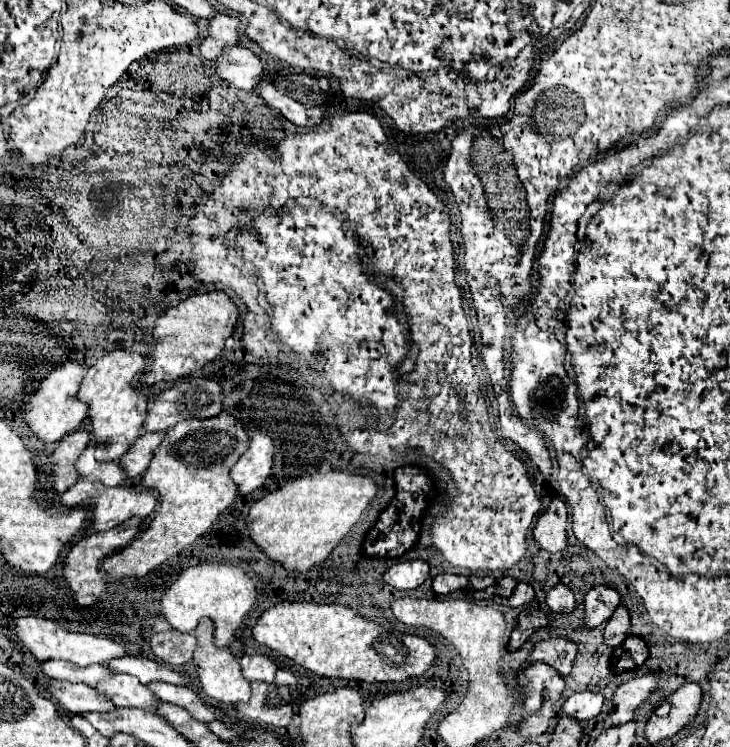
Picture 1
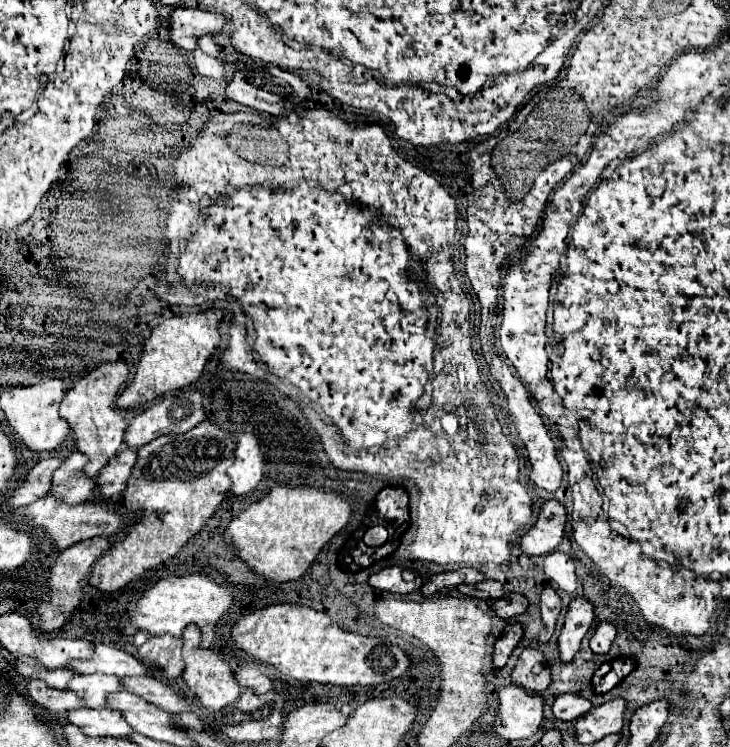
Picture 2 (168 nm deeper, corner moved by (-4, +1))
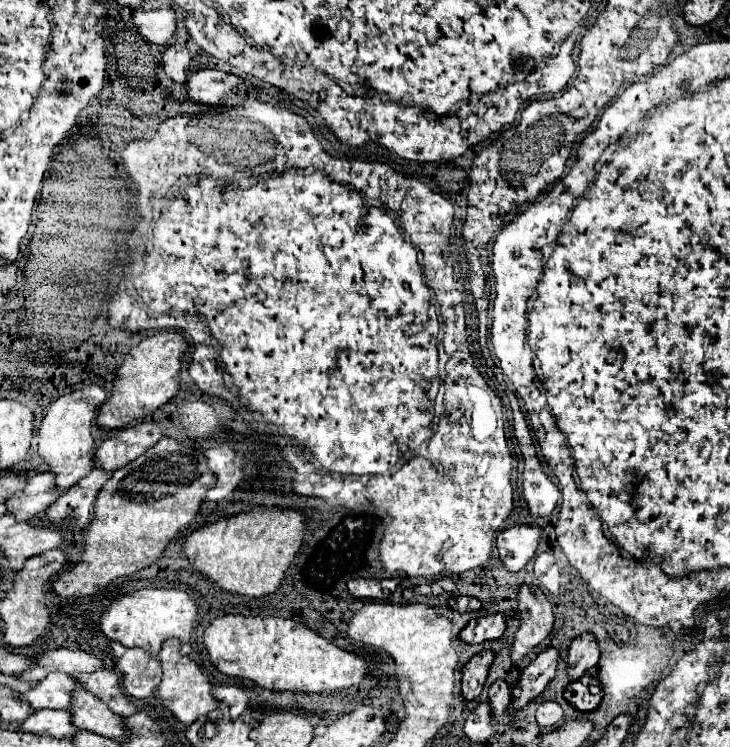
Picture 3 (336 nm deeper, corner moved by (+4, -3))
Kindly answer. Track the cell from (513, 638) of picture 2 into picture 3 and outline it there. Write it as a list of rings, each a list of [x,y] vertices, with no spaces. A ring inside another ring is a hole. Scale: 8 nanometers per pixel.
[[[482,650],[480,654],[476,654],[466,666],[464,666],[464,676],[462,676],[462,694],[466,700],[476,698],[482,688],[484,682],[488,678],[488,670],[492,666],[496,658],[494,650]]]

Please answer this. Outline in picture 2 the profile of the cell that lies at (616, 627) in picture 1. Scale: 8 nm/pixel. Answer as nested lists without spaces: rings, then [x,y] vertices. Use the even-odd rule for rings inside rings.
[[[602,622],[596,626],[594,636],[590,638],[590,650],[594,654],[608,654],[614,638],[616,638],[616,628],[610,622]]]

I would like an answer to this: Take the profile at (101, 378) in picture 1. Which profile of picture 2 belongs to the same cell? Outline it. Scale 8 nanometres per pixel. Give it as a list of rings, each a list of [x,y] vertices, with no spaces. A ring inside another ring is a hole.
[[[106,362],[92,370],[88,376],[84,376],[72,390],[64,394],[64,400],[60,402],[60,416],[70,424],[70,430],[74,432],[76,450],[88,456],[88,464],[84,466],[86,476],[94,478],[118,454],[118,450],[122,450],[128,420],[116,408],[116,398],[118,392],[124,388],[126,380],[128,380],[126,364]]]

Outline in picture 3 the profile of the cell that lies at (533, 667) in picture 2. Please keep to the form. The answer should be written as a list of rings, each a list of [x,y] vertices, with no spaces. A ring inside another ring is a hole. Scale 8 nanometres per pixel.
[[[498,680],[492,684],[490,688],[490,694],[488,694],[488,700],[492,704],[492,714],[494,716],[500,716],[506,712],[506,708],[510,706],[510,700],[512,700],[512,688],[506,680]]]

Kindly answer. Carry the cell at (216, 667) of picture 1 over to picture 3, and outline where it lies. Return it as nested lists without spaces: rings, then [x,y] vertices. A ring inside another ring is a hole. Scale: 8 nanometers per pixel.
[[[178,638],[166,640],[158,658],[160,658],[162,670],[164,670],[162,682],[158,686],[158,696],[162,698],[164,706],[174,712],[174,716],[178,720],[182,720],[184,724],[192,724],[200,716],[206,716],[208,712],[218,708],[220,702],[212,694],[212,682],[208,680],[208,676],[200,670],[200,666],[192,658],[180,654],[180,640]]]

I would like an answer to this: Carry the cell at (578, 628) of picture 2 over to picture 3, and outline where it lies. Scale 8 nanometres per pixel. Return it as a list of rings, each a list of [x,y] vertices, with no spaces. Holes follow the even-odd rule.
[[[546,648],[538,658],[524,668],[518,688],[512,690],[512,704],[508,708],[508,714],[514,714],[516,710],[524,708],[530,700],[542,694],[542,690],[548,686],[548,682],[556,676],[556,666],[560,660],[558,648]]]

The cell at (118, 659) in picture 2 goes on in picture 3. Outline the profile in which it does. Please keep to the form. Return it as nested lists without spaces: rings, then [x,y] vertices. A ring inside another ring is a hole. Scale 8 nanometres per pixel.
[[[56,648],[50,652],[44,652],[38,656],[38,666],[30,668],[28,672],[22,672],[20,678],[24,680],[42,680],[50,672],[66,672],[70,676],[84,674],[84,672],[96,672],[102,666],[102,660],[94,654],[88,654],[84,650],[70,650],[70,648]]]

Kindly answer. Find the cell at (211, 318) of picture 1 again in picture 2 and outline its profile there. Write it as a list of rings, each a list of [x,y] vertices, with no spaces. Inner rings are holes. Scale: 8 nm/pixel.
[[[206,310],[198,314],[176,316],[158,324],[144,344],[134,380],[122,390],[122,394],[116,400],[116,406],[122,410],[138,408],[140,404],[142,406],[150,404],[162,394],[186,388],[192,382],[196,382],[204,370],[204,364],[208,362],[208,358],[216,352],[220,344],[218,326],[222,316],[224,316],[222,310]]]

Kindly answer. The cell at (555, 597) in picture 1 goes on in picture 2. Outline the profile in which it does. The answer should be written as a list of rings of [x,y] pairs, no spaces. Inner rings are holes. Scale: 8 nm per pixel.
[[[546,586],[540,594],[540,614],[542,614],[542,622],[546,626],[546,632],[542,632],[538,636],[538,642],[546,644],[554,632],[554,624],[560,614],[560,596],[556,594],[556,590],[552,586]]]

